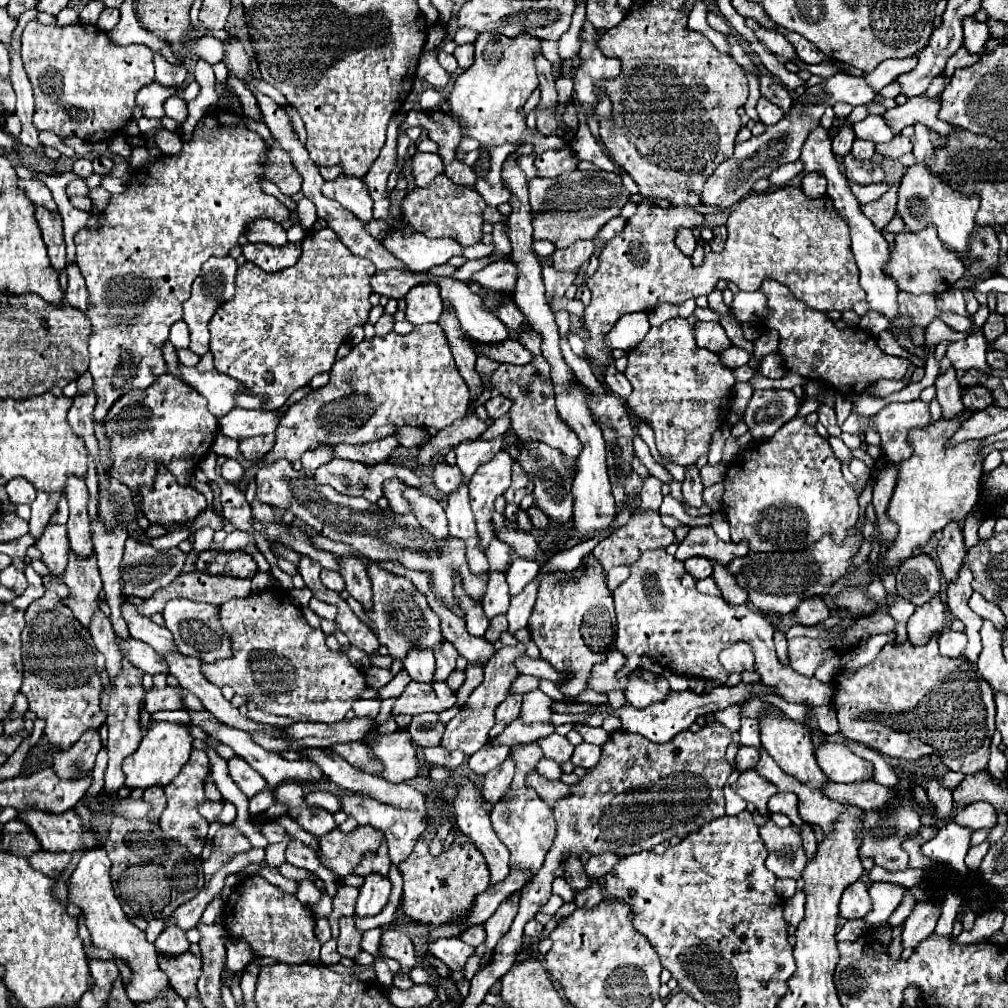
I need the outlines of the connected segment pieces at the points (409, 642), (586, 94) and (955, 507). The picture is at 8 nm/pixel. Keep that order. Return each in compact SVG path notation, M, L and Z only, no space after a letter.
M377 563L369 565L367 573L373 583L373 609L367 611L367 615L375 623L375 627L377 627L375 635L377 635L379 643L389 649L389 655L405 659L407 651L411 651L413 647L419 647L419 649L439 647L439 643L443 639L441 629L439 629L439 617L427 605L425 595L419 593L409 579L397 577L397 575L381 569Z
M583 43L579 57L581 57L581 67L575 73L575 79L573 79L575 87L573 89L579 97L579 101L583 103L585 111L589 111L593 107L593 111L599 119L609 117L611 115L611 101L607 97L597 99L595 81L617 77L621 63L617 59L605 57L595 43Z
M969 409L963 415L953 419L937 419L925 425L923 429L913 429L907 437L911 441L911 457L899 463L899 479L895 493L889 503L887 515L899 525L899 535L893 543L889 543L883 553L881 567L895 571L897 565L909 559L917 549L921 549L935 531L943 529L951 521L965 521L967 513L975 507L979 497L979 481L983 475L983 457L979 455L983 449L981 441L965 441L953 447L947 447L947 441L971 415Z

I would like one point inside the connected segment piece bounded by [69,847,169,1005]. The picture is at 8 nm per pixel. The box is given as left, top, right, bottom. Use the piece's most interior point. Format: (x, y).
(91, 889)

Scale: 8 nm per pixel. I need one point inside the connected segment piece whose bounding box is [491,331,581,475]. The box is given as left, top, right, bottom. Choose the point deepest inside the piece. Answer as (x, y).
(533, 416)

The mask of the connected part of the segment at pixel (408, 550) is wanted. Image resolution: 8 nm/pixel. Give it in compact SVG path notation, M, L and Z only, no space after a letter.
M275 461L271 465L259 465L257 473L257 499L275 505L279 509L291 511L307 529L317 535L325 535L333 541L347 543L365 557L373 561L399 561L401 565L415 571L429 571L433 575L433 591L439 599L447 603L447 607L463 617L463 609L455 603L453 583L455 577L461 575L465 591L481 601L485 595L487 575L473 575L467 567L465 559L465 543L461 539L449 537L447 541L439 541L427 533L413 513L397 515L389 509L381 509L375 503L369 503L361 497L343 495L331 487L319 485L313 479L313 473L295 471L289 461Z

